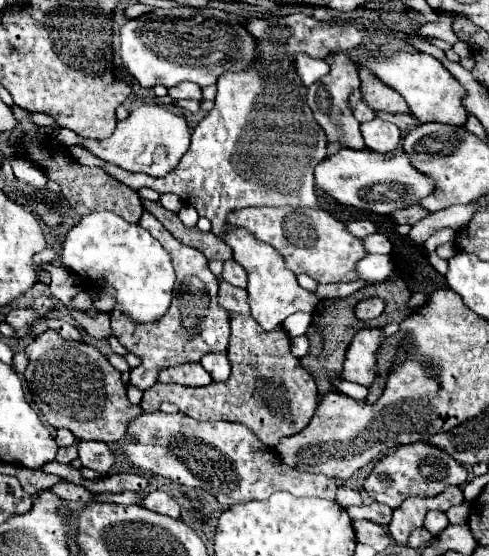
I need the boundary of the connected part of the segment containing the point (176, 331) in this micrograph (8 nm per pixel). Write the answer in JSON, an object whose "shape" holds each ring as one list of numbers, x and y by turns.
{"shape":[[144,210,138,224,164,246,164,250,172,258,172,266,176,272,172,304,168,308,168,314,164,314,164,318,158,318,156,322,148,322,144,326,136,326,132,318,124,318,124,310,120,310,120,306,116,306,110,312,112,334,120,340,124,348,128,348,132,354,142,358,142,364,130,372,128,384,140,390,148,390,152,384,156,384,158,372,166,366,176,366,184,362,196,364,204,354,226,352,230,338,230,316,218,306,218,298,216,298,218,280,208,270,206,256,200,250,178,242,152,214,148,214,148,210]]}

